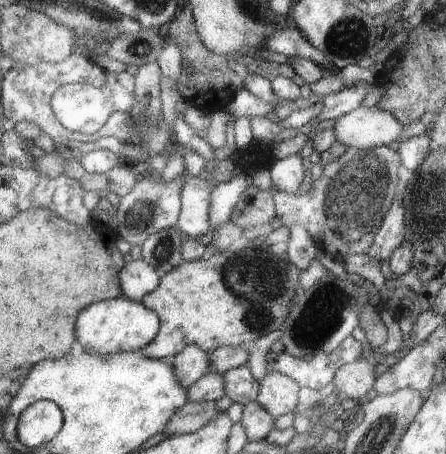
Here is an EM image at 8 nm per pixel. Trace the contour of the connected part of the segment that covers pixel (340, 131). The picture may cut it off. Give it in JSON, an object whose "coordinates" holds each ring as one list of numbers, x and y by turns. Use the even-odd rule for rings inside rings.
{"coordinates":[[364,103,336,118,331,132,333,132,333,138,337,144,357,150,371,150,387,145,404,133,401,124,389,112,379,109,377,105,367,107]]}

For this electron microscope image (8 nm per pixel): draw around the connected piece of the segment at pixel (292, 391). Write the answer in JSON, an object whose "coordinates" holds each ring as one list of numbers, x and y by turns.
{"coordinates":[[266,372,258,382,254,401,273,418,292,412,300,386,279,372]]}

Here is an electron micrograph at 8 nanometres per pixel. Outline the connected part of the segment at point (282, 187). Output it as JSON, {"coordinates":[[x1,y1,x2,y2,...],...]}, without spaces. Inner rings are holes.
{"coordinates":[[291,154,268,166,271,179,270,188,275,188,285,194,293,194,303,182,303,154]]}

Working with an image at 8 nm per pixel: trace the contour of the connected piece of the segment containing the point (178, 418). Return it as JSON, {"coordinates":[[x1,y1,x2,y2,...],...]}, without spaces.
{"coordinates":[[186,401,175,412,169,416,167,424,163,426,161,433,171,435,182,435,195,432,203,428,211,418,220,414,215,401,213,402,189,402]]}

